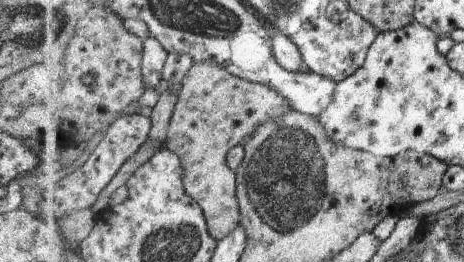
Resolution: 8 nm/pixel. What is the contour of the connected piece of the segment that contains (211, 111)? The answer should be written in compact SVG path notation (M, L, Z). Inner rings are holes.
M216 61L194 62L181 81L183 89L169 126L167 148L181 158L185 188L200 204L208 221L208 230L219 242L242 221L239 182L237 173L227 164L229 152L237 146L245 147L261 124L293 112L293 104L267 84L234 76Z

